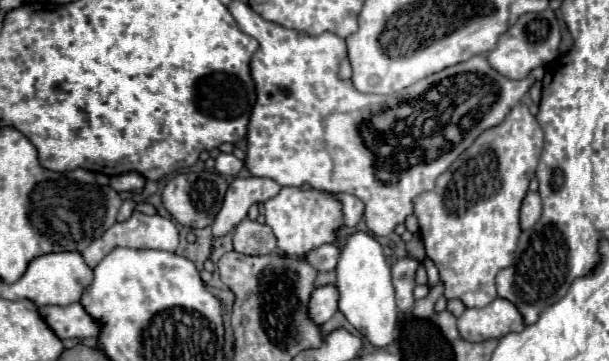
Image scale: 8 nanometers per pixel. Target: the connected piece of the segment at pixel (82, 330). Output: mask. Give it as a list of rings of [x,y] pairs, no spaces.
[[[72,303],[66,307],[42,307],[42,317],[48,321],[52,331],[60,339],[84,339],[84,337],[98,337],[102,325],[84,311],[82,303]]]

